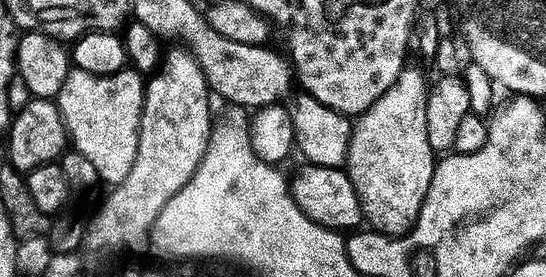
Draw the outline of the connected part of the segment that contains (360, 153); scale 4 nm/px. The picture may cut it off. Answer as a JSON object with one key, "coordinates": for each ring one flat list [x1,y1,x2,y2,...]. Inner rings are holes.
{"coordinates":[[405,65,394,88,390,88,374,108,355,119,346,163,367,225,372,225,369,227,375,233,388,234,391,238,403,238,415,231,438,161,427,135,430,81,412,65]]}

